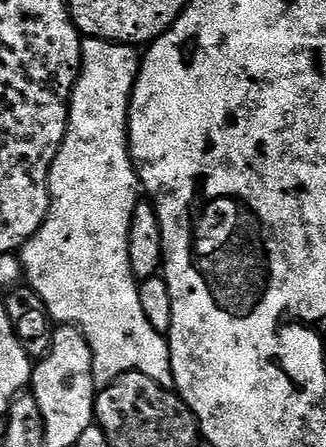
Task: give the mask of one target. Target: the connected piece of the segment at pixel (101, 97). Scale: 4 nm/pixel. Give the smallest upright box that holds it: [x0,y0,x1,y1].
[18,38,173,387]

